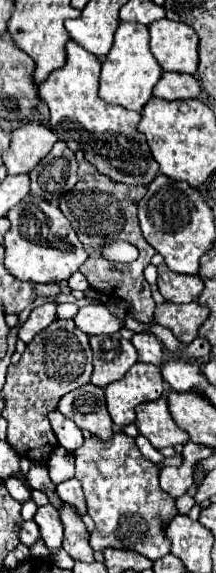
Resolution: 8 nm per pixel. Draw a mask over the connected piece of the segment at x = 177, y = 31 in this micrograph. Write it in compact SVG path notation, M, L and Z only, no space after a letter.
M161 19L149 25L151 53L163 71L197 75L197 33L185 25Z

